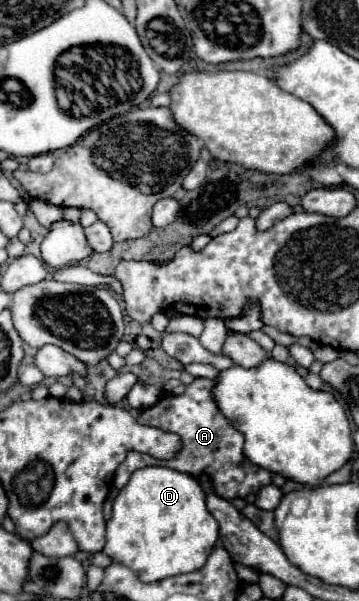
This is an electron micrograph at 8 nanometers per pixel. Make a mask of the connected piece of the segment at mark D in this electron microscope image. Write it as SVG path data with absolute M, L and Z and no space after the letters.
M144 467L134 471L128 485L114 499L102 553L124 563L142 583L154 583L204 567L216 541L218 523L206 509L198 479L168 467Z

